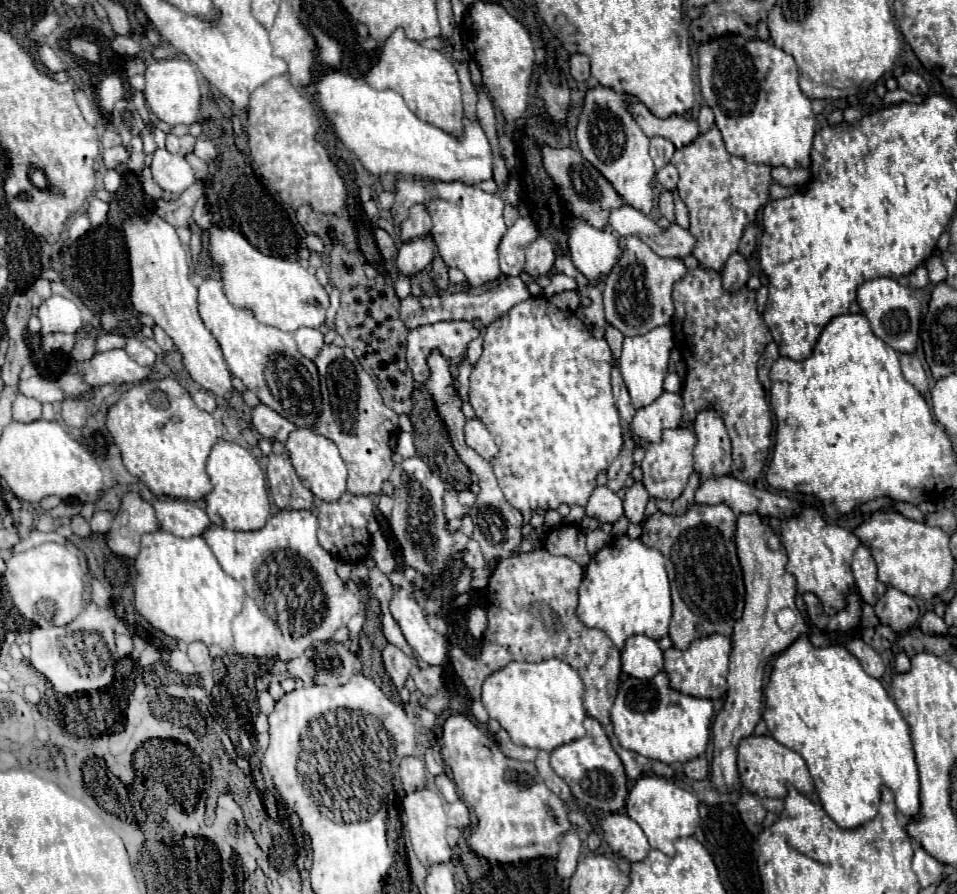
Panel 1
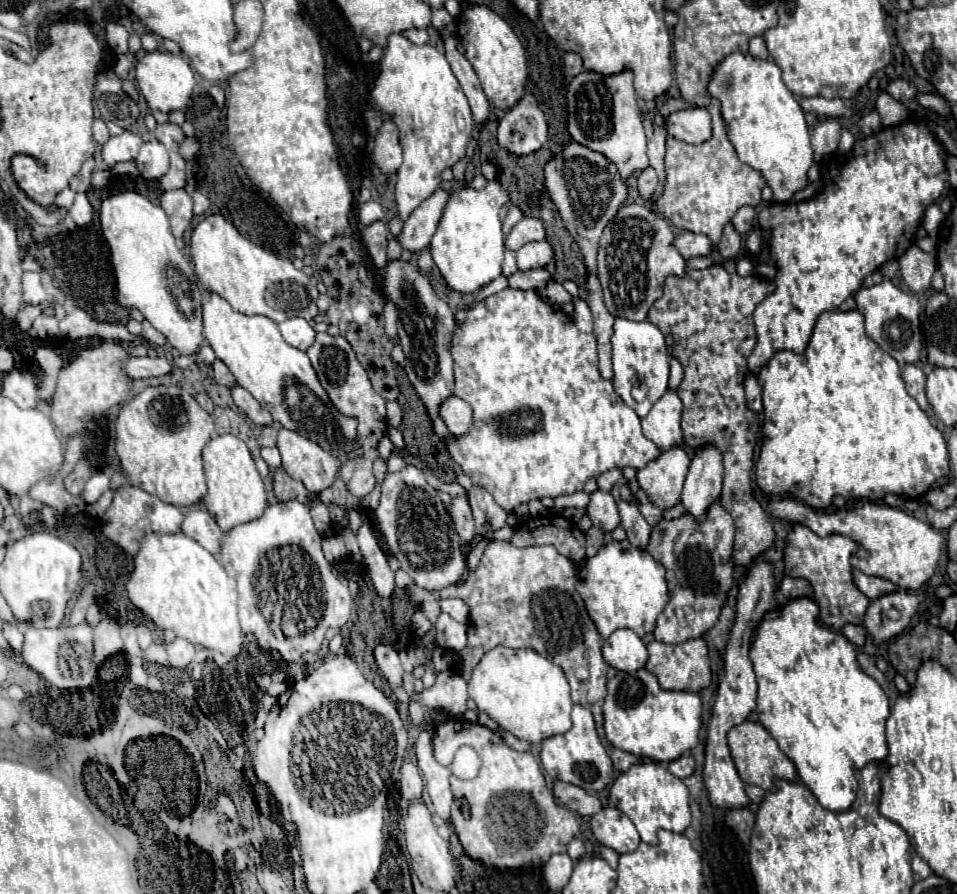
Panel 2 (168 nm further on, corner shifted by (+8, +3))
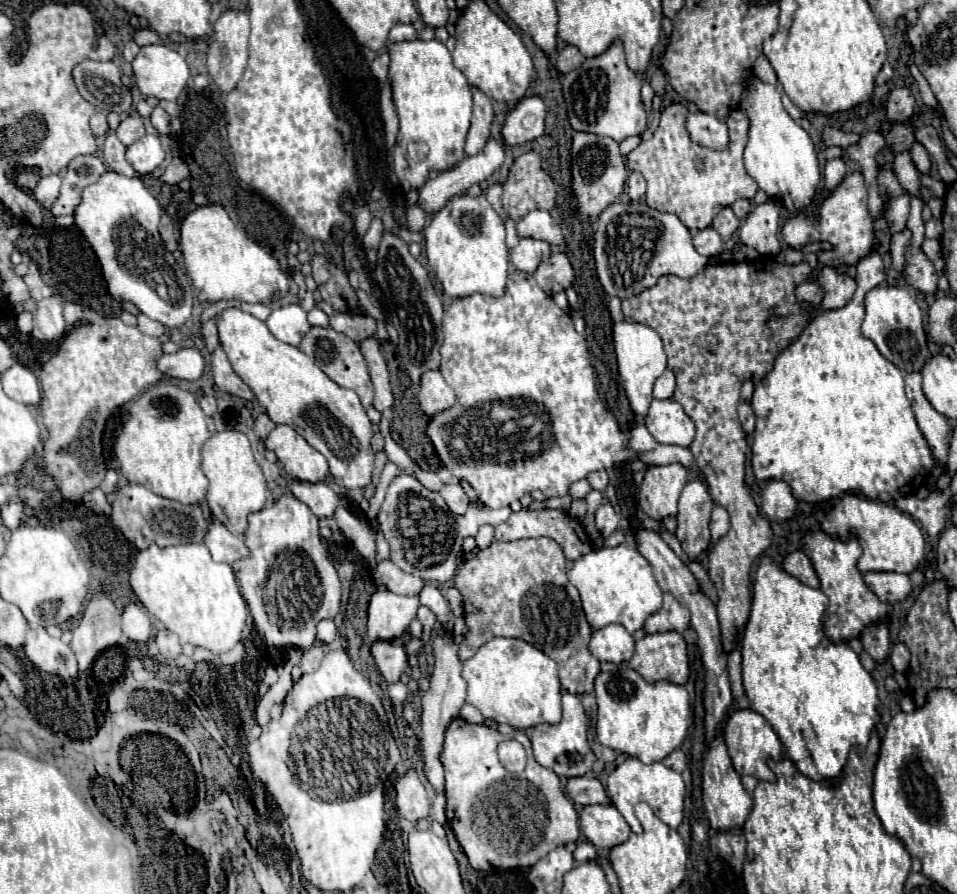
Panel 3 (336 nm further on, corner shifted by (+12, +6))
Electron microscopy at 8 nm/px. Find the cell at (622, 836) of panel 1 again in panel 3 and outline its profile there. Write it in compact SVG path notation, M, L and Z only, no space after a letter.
M613 804L585 806L579 816L581 830L599 848L613 848L629 840L631 828Z

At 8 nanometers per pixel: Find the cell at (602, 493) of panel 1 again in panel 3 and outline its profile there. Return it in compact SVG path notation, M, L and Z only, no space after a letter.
M607 502L607 504L601 504L595 512L595 526L597 530L603 534L603 536L611 536L617 528L619 528L619 516L615 514L613 506Z

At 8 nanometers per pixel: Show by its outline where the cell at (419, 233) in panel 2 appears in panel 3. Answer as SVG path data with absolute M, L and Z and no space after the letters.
M489 140L489 142L485 144L485 148L483 148L479 154L475 154L475 156L467 156L467 158L465 158L463 162L459 162L457 166L439 172L437 178L427 180L427 184L419 190L419 200L417 200L417 204L425 210L425 214L435 214L435 212L441 210L453 196L463 194L469 186L473 186L473 184L481 184L487 176L491 176L491 174L503 164L503 158L505 158L503 144L501 144L499 140Z

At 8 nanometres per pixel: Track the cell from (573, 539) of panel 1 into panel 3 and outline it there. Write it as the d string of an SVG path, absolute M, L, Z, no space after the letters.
M521 510L521 512L511 514L505 524L495 528L495 538L501 542L511 542L511 540L521 540L521 538L541 538L541 536L553 538L563 548L567 560L577 560L583 554L593 550L591 540L587 538L583 526L577 520L573 520L567 512L561 512L561 510L537 510L537 512Z

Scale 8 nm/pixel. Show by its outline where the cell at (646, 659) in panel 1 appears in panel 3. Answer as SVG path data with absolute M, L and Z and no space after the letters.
M609 624L603 630L593 632L589 650L599 662L623 664L635 654L635 640L623 626Z

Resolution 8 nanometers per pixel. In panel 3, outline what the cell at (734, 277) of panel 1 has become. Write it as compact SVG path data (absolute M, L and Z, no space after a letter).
M723 208L715 216L715 220L713 220L711 226L717 230L717 234L723 238L723 242L729 242L733 238L733 234L737 232L737 228L739 228L739 220L735 218L735 214L733 214L731 208Z

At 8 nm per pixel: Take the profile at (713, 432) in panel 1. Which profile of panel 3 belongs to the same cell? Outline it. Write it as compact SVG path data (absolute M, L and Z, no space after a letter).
M693 478L685 484L679 498L677 512L677 540L689 558L697 556L709 546L709 516L713 510L713 500L709 488L701 478Z

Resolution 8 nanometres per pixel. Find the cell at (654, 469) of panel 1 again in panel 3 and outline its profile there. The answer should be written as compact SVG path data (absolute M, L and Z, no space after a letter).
M683 464L649 466L637 496L641 510L653 520L675 516L677 500L687 480L689 480L689 472Z

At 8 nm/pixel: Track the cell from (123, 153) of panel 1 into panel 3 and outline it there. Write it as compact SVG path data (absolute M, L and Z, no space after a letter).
M127 116L119 128L117 128L117 138L129 146L133 142L137 142L141 136L145 136L145 128L143 128L143 120L141 118L133 118L133 116Z

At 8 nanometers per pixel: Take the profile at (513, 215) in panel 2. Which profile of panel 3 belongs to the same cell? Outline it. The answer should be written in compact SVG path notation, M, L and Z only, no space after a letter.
M489 188L487 190L487 200L491 202L491 206L493 206L493 210L503 218L503 222L507 222L507 212L505 212L505 208L501 206L501 188Z

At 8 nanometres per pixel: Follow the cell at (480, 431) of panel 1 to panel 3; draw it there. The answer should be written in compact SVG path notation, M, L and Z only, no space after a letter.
M431 370L423 374L419 388L419 406L429 418L435 418L437 414L449 410L455 402L455 392L445 384L441 372Z

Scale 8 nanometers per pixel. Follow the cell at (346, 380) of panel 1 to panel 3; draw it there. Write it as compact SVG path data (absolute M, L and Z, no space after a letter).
M311 328L303 342L299 344L299 348L315 360L315 364L337 384L345 386L345 388L351 388L357 392L359 400L363 402L363 408L367 410L369 406L373 406L373 382L371 382L371 376L369 376L369 368L367 368L367 362L359 350L359 344L353 342L351 338L347 338L345 334L339 334L331 328Z

